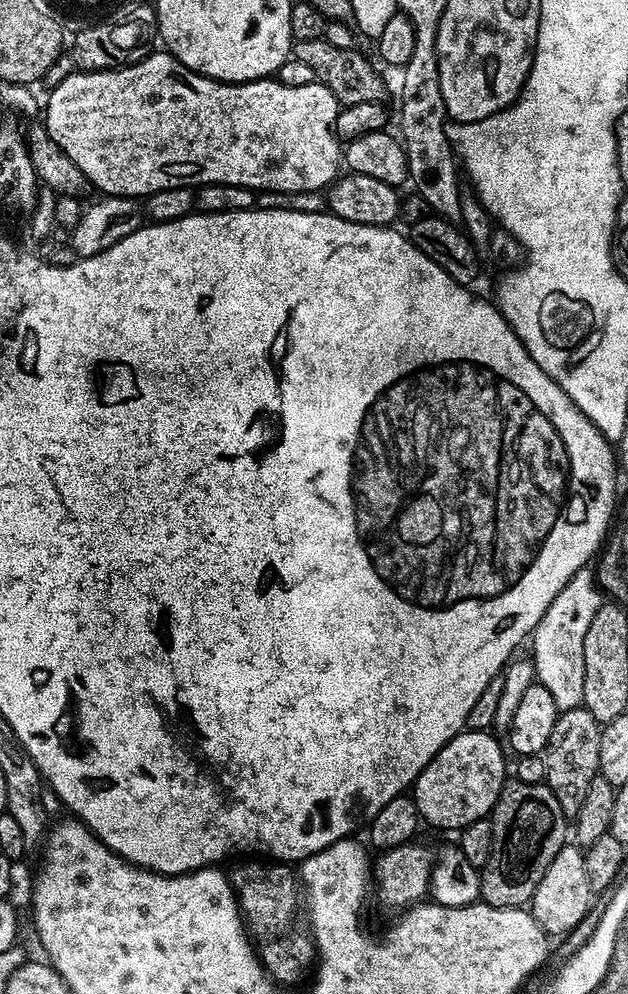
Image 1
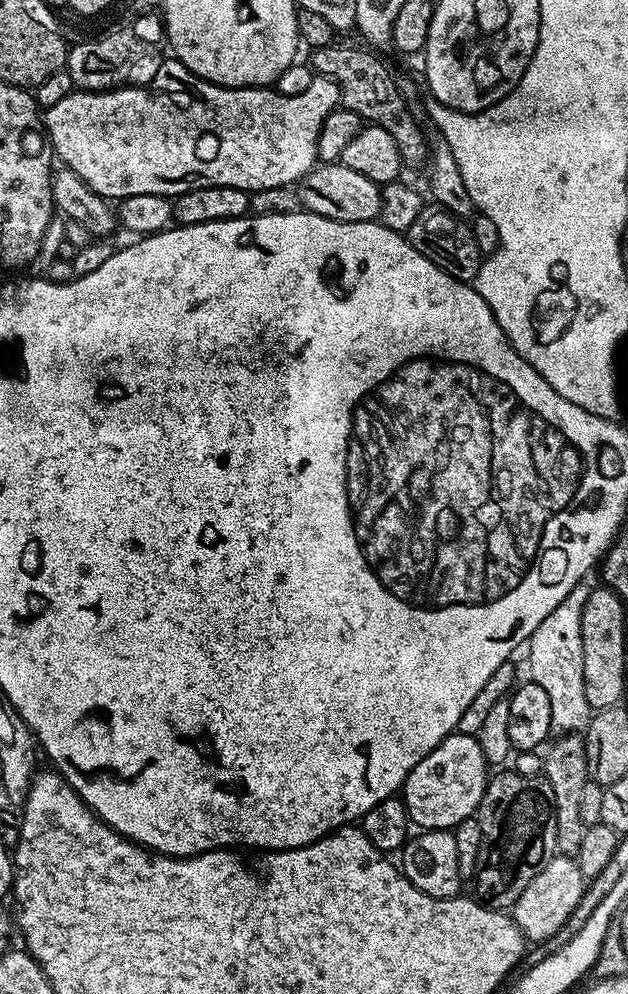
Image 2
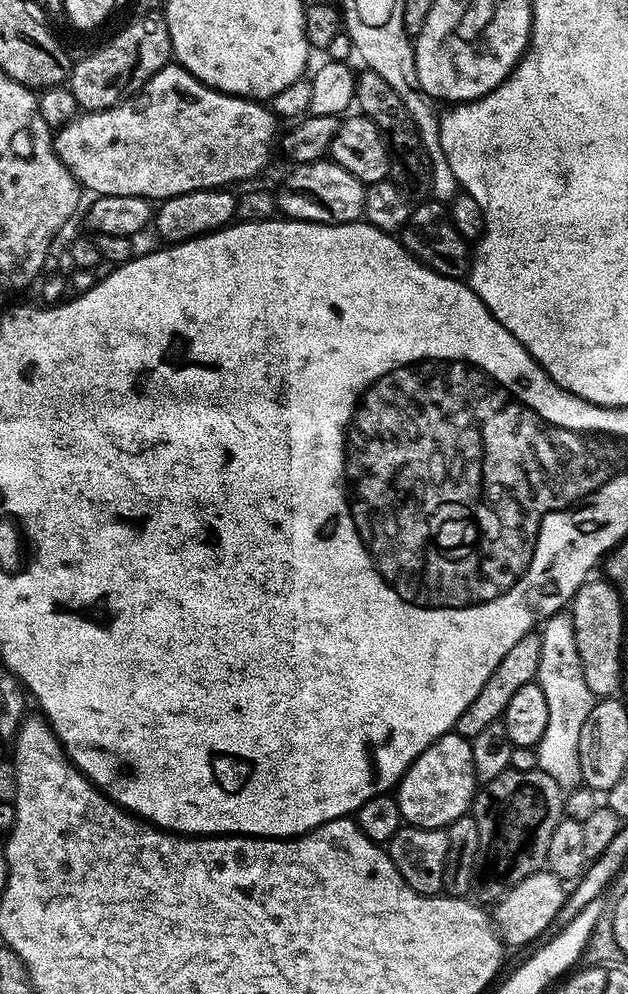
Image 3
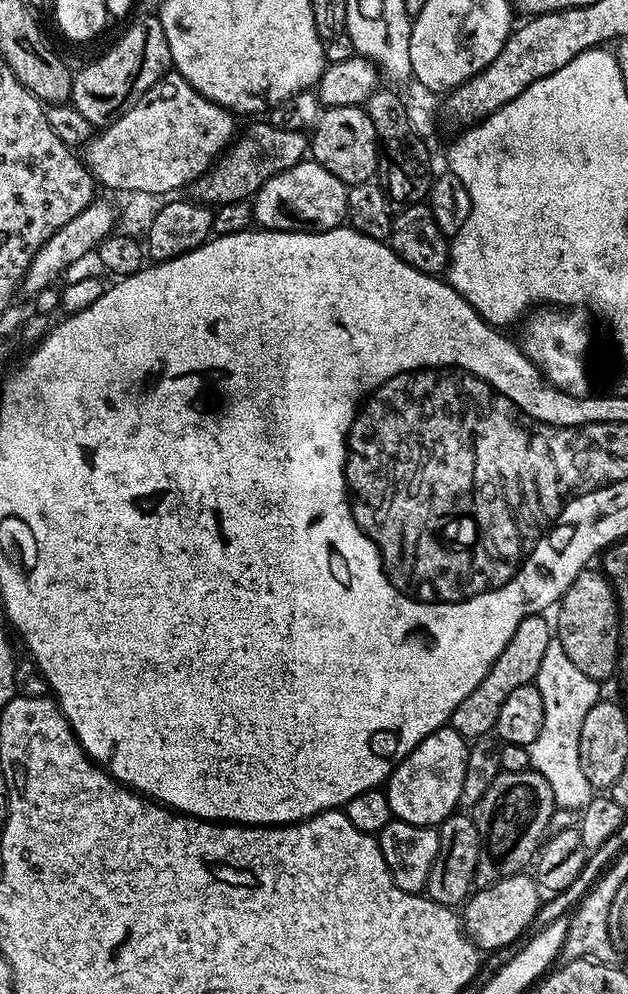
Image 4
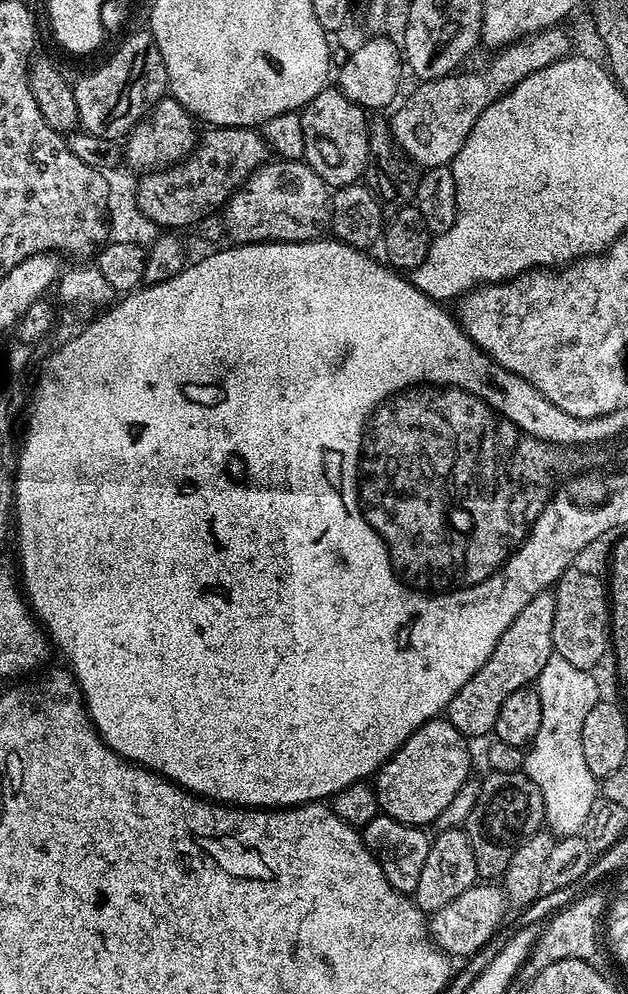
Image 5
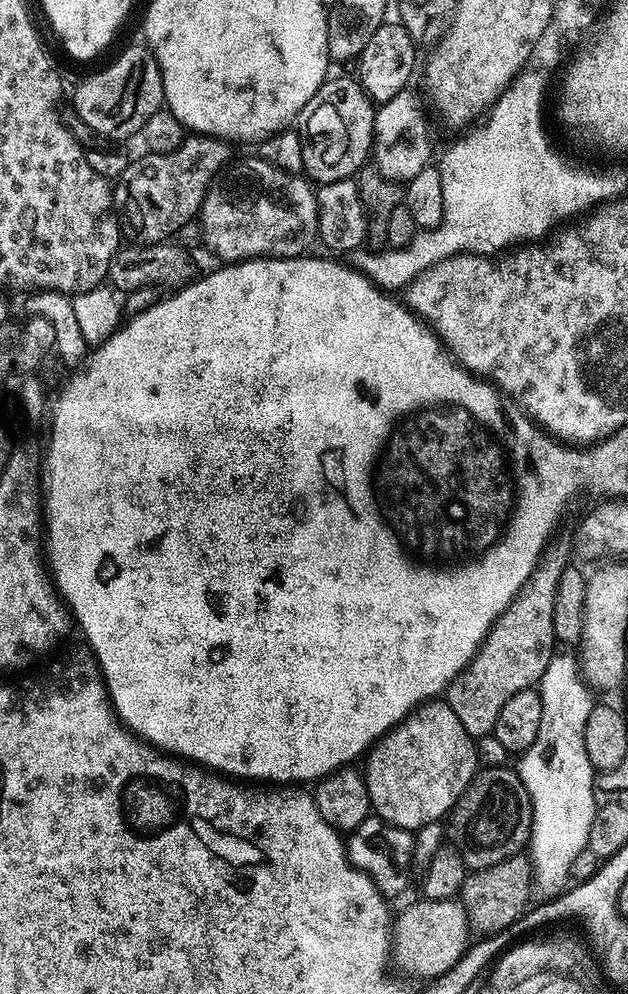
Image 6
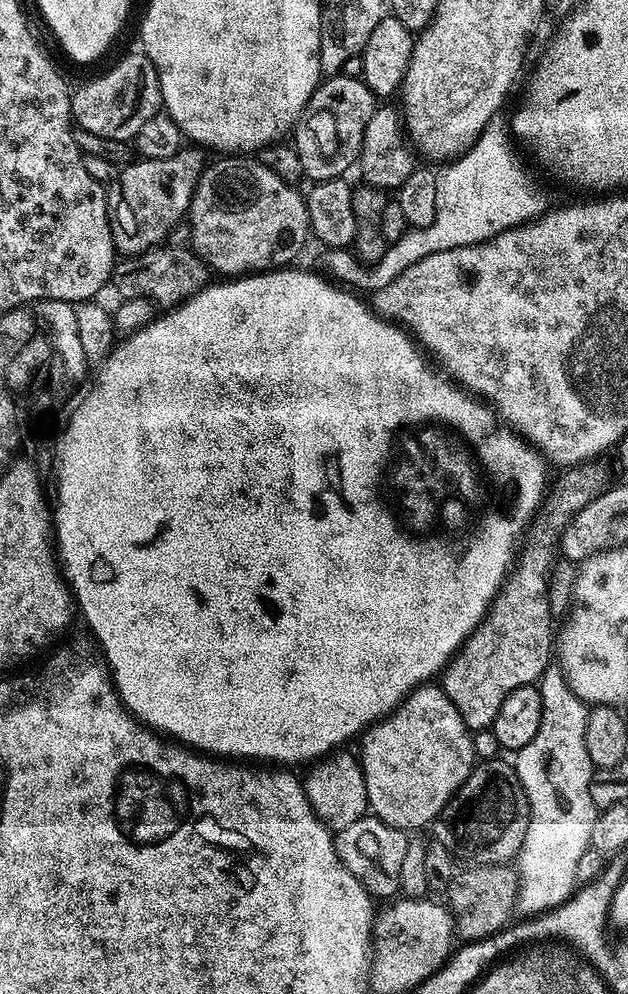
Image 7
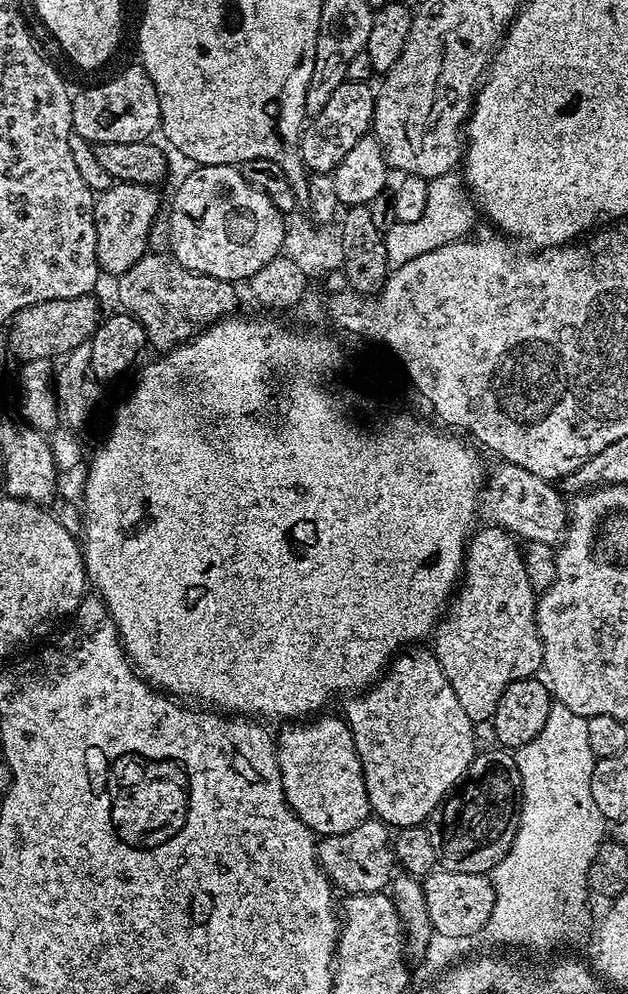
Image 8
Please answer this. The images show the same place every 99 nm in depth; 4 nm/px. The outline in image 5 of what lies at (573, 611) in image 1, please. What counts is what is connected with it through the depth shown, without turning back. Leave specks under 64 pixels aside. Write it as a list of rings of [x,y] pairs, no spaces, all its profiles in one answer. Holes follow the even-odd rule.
[[[553,655],[535,678],[534,687],[542,702],[542,726],[524,757],[524,772],[538,786],[544,803],[547,827],[557,837],[574,836],[583,829],[586,814],[598,798],[598,777],[590,774],[582,754],[582,722],[602,698],[593,673]]]

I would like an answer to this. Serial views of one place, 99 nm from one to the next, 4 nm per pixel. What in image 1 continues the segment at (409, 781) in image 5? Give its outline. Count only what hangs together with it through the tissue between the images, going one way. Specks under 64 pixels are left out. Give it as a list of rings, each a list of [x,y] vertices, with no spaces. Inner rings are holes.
[[[465,730],[459,732],[418,774],[415,784],[410,789],[410,795],[416,801],[420,811],[420,819],[425,825],[433,824],[436,828],[456,828],[462,830],[470,826],[470,822],[485,819],[491,813],[492,807],[498,802],[498,794],[504,788],[504,752],[506,748],[491,736],[488,730]]]

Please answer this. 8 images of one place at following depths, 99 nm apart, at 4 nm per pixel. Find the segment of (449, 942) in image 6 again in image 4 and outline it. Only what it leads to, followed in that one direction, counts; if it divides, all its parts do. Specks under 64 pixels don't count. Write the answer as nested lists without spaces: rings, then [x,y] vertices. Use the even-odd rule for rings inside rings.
[[[521,874],[502,878],[489,888],[481,888],[469,895],[462,908],[464,931],[472,938],[472,943],[485,953],[506,950],[542,912],[542,889],[531,875]]]

